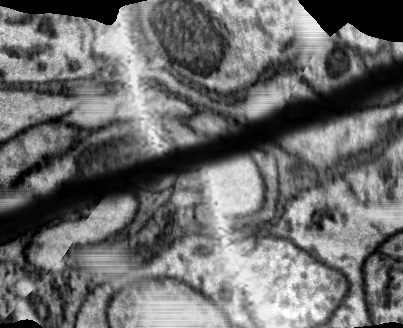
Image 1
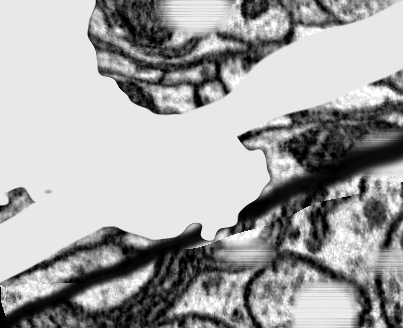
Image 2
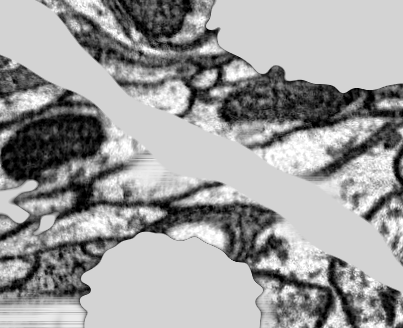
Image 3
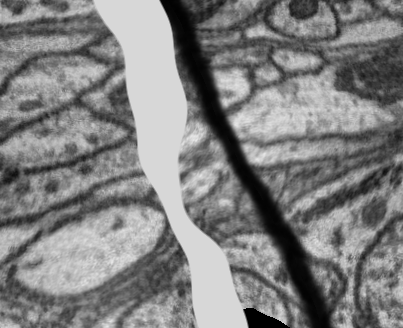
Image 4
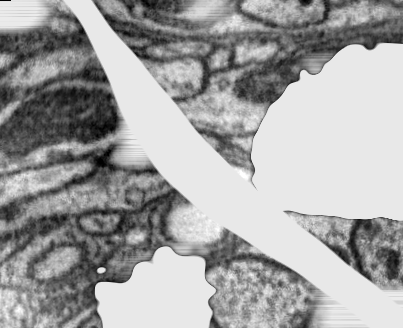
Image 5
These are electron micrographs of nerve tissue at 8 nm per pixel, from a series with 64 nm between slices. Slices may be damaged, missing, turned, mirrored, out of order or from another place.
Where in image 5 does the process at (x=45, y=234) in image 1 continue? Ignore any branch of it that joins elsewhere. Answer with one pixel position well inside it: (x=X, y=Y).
(x=63, y=261)

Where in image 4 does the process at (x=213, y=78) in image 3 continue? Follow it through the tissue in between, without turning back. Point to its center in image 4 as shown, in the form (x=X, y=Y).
(x=267, y=74)

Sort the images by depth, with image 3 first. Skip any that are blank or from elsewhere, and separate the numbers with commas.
3, 5, 1, 2, 4

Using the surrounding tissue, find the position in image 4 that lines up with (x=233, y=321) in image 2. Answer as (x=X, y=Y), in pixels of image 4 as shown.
(x=273, y=279)

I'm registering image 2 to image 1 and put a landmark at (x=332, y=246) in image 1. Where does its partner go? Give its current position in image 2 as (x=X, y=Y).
(x=340, y=253)

